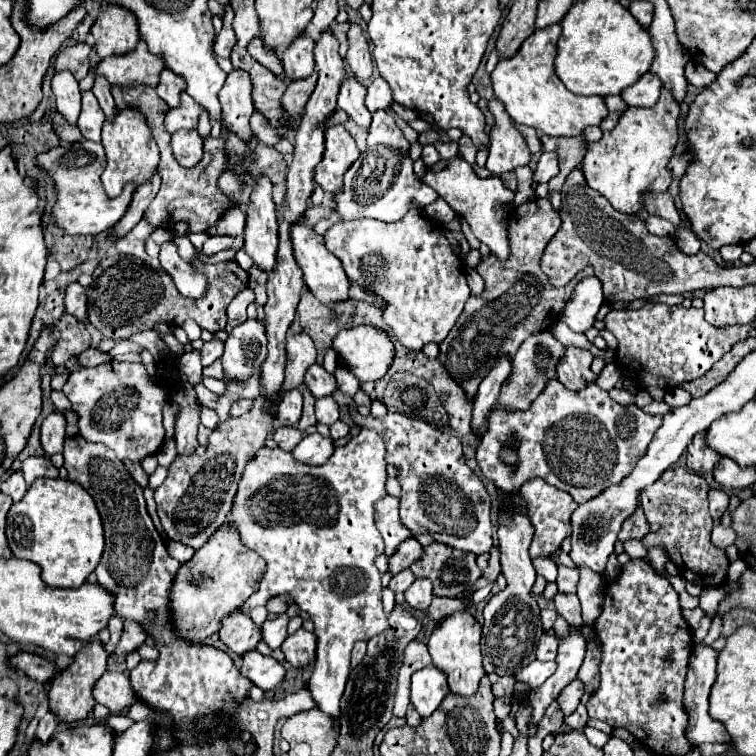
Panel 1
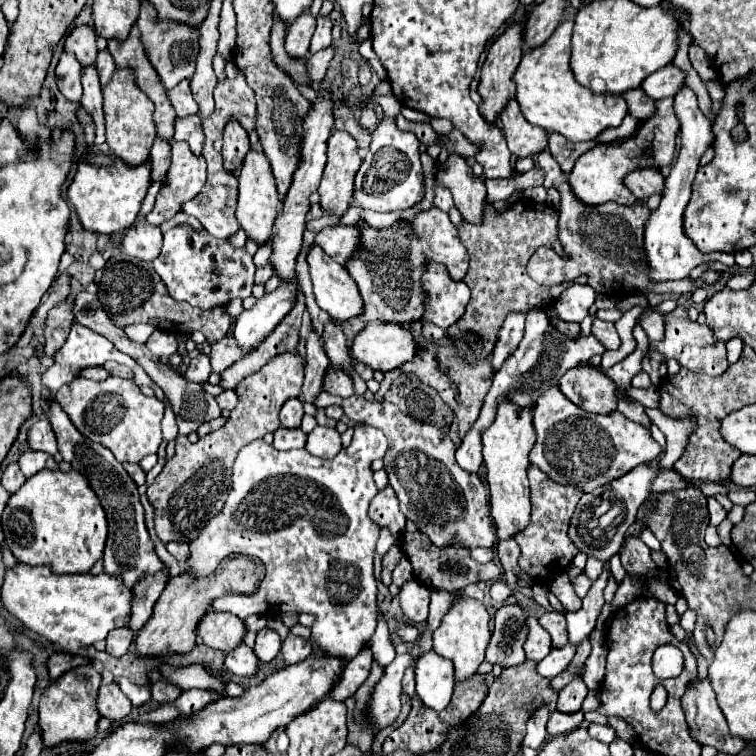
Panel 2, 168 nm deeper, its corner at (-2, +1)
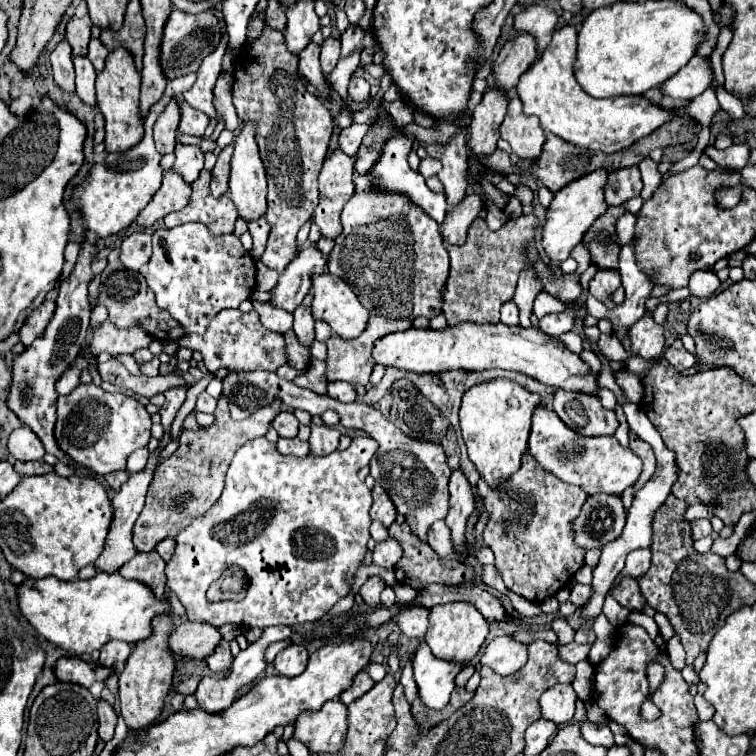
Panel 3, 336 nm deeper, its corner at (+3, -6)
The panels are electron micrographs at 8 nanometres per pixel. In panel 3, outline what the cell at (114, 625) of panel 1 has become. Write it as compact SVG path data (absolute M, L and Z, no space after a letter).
M108 642L104 644L104 648L100 650L100 664L102 666L114 666L114 664L122 664L126 662L130 656L130 644L128 642Z

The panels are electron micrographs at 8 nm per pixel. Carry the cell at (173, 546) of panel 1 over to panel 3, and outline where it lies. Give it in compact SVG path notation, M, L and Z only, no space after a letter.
M166 538L166 540L162 540L162 542L156 546L156 552L168 562L168 560L172 558L172 554L174 554L174 548L176 548L174 538Z

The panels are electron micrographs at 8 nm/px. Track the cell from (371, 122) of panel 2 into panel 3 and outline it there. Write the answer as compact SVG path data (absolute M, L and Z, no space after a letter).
M352 124L350 128L344 128L340 132L340 148L344 148L344 152L348 156L354 156L362 144L362 138L364 134L368 132L368 126L366 124Z

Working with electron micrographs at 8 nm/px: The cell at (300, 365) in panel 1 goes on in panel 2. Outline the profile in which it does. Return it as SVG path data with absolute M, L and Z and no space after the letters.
M297 353L273 357L265 367L237 385L235 393L239 403L221 429L199 437L197 443L191 443L185 435L177 437L175 455L147 489L149 503L155 507L155 533L163 543L193 541L199 529L223 509L231 485L231 467L239 449L249 441L279 429L279 409L287 399L301 395L303 365L305 363Z

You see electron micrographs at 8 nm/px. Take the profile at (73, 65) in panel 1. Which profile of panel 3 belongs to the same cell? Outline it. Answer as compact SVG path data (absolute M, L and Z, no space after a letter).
M74 16L68 22L68 26L66 26L66 40L72 46L72 58L86 56L88 42L90 42L90 28L92 28L92 22L88 18L76 18Z

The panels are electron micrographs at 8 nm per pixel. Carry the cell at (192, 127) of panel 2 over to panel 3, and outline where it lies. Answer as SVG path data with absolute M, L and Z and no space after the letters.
M176 144L176 162L174 162L174 170L180 172L184 176L184 180L194 182L200 174L200 170L204 168L204 154L200 150L200 146L192 146L192 144Z

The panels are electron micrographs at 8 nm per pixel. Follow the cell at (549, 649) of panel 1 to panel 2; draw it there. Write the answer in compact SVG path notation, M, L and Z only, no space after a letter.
M527 617L527 639L525 639L525 657L533 661L541 661L549 651L551 651L551 637L549 633L537 623L535 617Z

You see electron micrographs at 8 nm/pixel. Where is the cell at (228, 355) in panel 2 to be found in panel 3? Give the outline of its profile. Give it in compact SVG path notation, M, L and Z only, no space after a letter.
M222 310L220 314L216 314L212 318L212 322L208 324L206 332L200 334L186 334L178 340L180 346L186 346L190 350L198 350L203 356L204 366L210 372L218 372L220 368L226 368L228 372L254 372L254 370L276 370L278 366L286 364L286 356L284 356L284 338L268 328L264 328L260 324L260 318L255 310L250 312L240 312L240 310Z

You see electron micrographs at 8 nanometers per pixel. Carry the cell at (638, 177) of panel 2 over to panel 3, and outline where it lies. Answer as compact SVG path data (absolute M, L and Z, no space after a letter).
M638 166L620 168L608 174L608 182L604 186L604 196L608 204L624 204L642 192L642 176Z

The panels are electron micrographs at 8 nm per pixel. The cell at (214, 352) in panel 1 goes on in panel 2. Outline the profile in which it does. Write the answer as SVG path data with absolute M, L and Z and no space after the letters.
M197 355L195 359L191 359L191 363L187 365L187 371L185 371L185 379L187 381L193 381L193 383L203 383L207 381L211 373L211 363L209 363L209 357L207 355Z

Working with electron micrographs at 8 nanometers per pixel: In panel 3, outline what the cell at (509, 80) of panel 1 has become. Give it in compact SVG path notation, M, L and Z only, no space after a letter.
M566 24L558 28L552 42L542 56L520 76L516 92L524 104L526 116L538 116L544 132L556 134L562 140L598 152L618 152L632 146L636 140L648 136L658 126L668 122L674 108L664 110L650 104L644 96L616 96L616 98L592 98L574 78L572 62L576 54L576 28Z

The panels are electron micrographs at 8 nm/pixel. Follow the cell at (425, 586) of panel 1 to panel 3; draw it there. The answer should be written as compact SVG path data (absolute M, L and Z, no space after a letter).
M406 604L404 608L400 608L400 612L396 614L396 624L400 628L400 632L408 638L424 638L426 630L428 630L428 614L430 610L418 604Z

